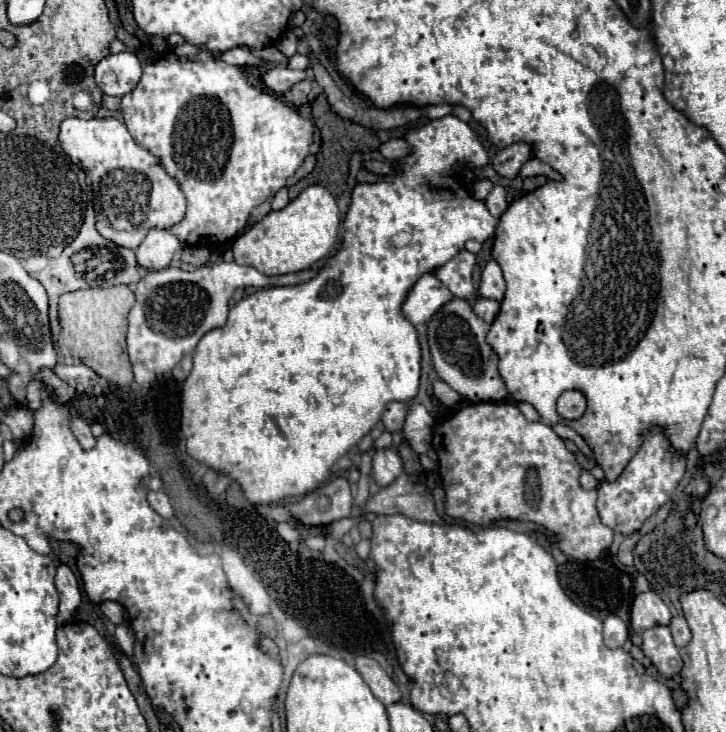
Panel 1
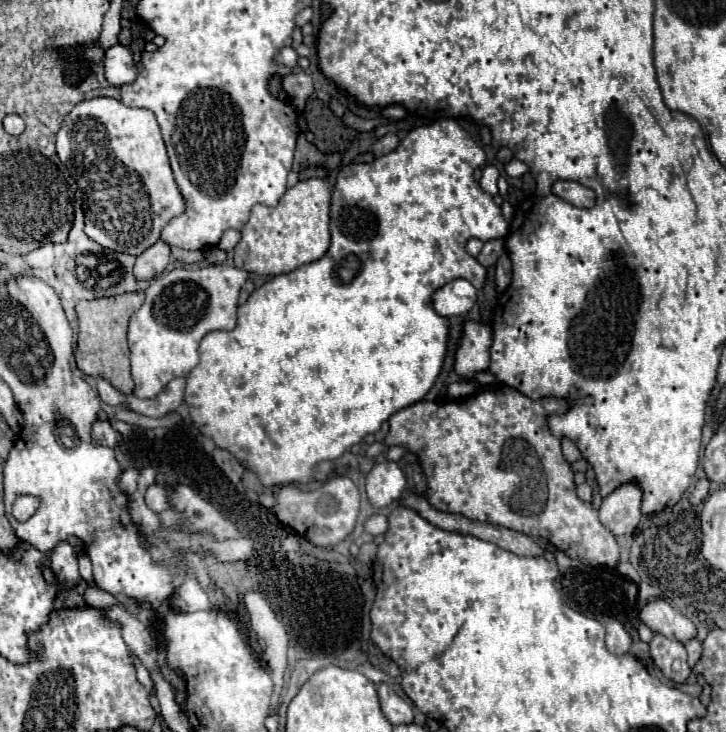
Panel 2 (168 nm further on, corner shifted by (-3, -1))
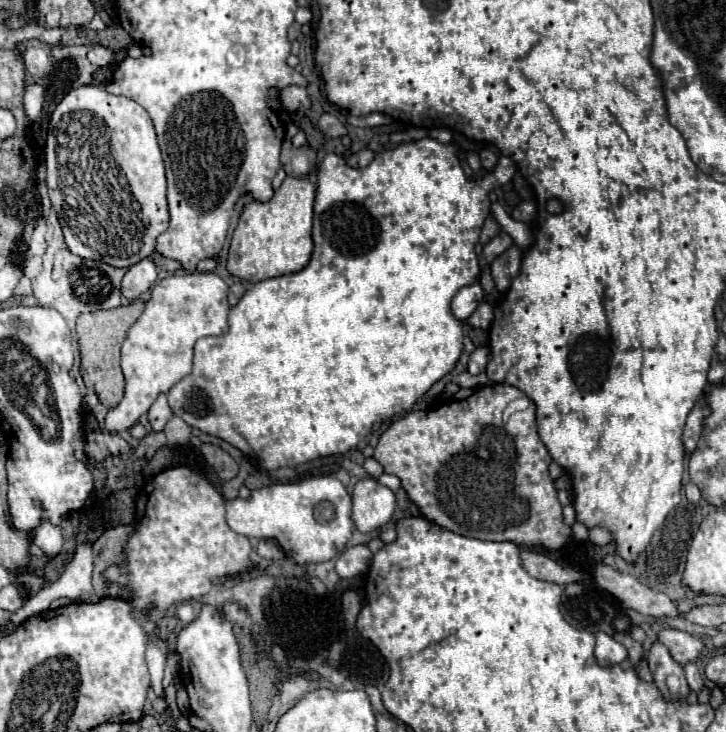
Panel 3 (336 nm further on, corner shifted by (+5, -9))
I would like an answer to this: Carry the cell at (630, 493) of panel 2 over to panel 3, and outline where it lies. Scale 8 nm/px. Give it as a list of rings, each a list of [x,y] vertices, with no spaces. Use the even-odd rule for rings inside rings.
[[[592,527],[590,529],[590,541],[594,543],[594,545],[606,545],[606,543],[610,543],[614,539],[614,535],[608,531],[608,529],[604,529],[604,527]]]

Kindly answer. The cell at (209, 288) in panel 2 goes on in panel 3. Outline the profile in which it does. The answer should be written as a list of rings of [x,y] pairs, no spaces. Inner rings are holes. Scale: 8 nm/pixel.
[[[184,273],[170,275],[158,281],[152,289],[152,297],[146,301],[146,309],[138,317],[138,321],[130,327],[124,343],[122,343],[122,371],[126,379],[126,391],[122,403],[106,415],[108,431],[130,429],[156,401],[160,393],[168,393],[178,381],[182,381],[192,371],[192,347],[200,337],[222,335],[228,331],[228,285],[216,273]]]

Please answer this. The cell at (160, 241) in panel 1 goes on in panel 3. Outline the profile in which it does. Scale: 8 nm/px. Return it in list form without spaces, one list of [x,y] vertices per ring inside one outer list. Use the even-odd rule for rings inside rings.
[[[142,259],[140,263],[132,265],[128,269],[128,273],[122,279],[122,295],[128,301],[138,299],[144,291],[148,291],[152,287],[152,283],[156,281],[158,271],[152,259]]]

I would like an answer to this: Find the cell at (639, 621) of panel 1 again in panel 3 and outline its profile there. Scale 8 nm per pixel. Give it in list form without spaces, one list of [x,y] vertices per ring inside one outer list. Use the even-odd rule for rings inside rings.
[[[660,629],[658,631],[658,641],[668,647],[670,655],[680,665],[684,665],[688,661],[694,661],[704,647],[704,643],[698,637],[694,637],[686,631],[680,631],[680,629]]]

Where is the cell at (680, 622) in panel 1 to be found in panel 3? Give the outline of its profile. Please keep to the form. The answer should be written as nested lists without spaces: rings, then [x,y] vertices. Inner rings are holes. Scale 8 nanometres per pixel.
[[[692,661],[686,663],[686,665],[684,665],[684,675],[686,675],[686,681],[688,681],[690,689],[698,693],[698,691],[702,689],[702,685],[704,685],[704,679],[702,679],[702,675],[700,675],[696,663],[692,663]]]

